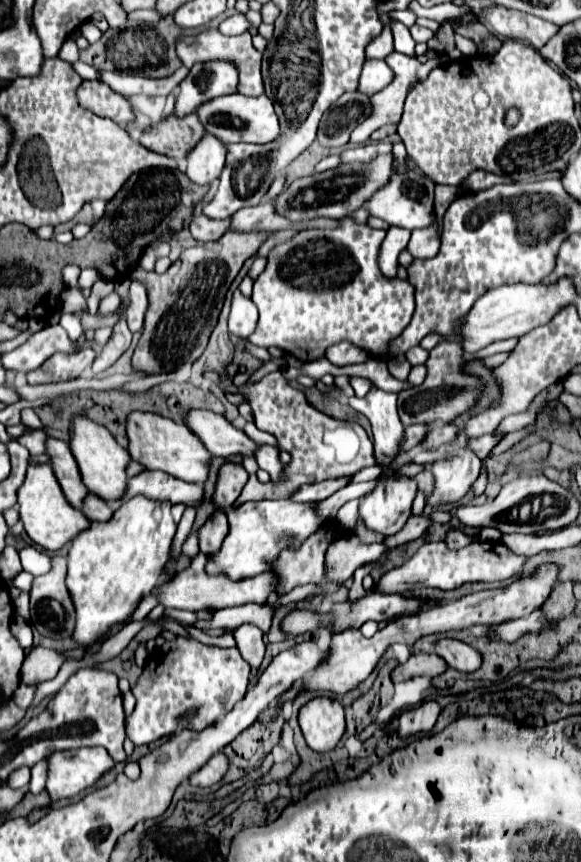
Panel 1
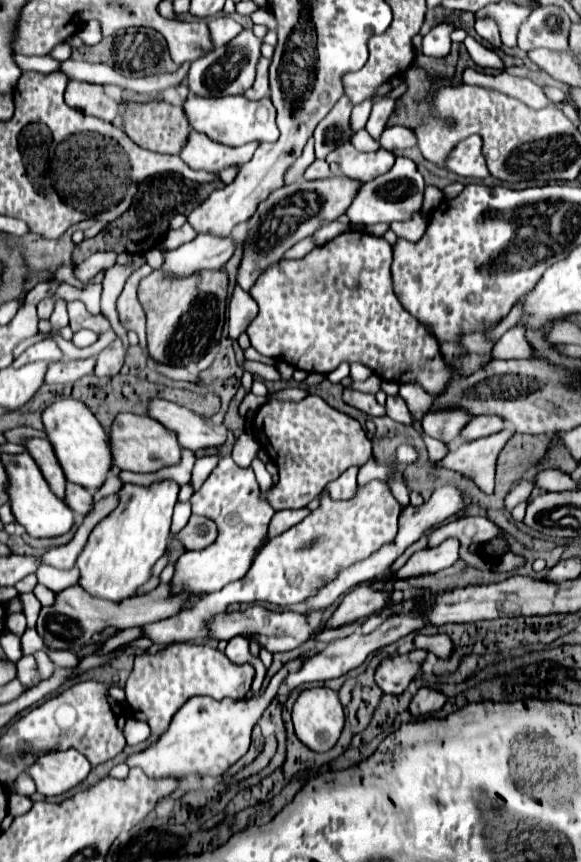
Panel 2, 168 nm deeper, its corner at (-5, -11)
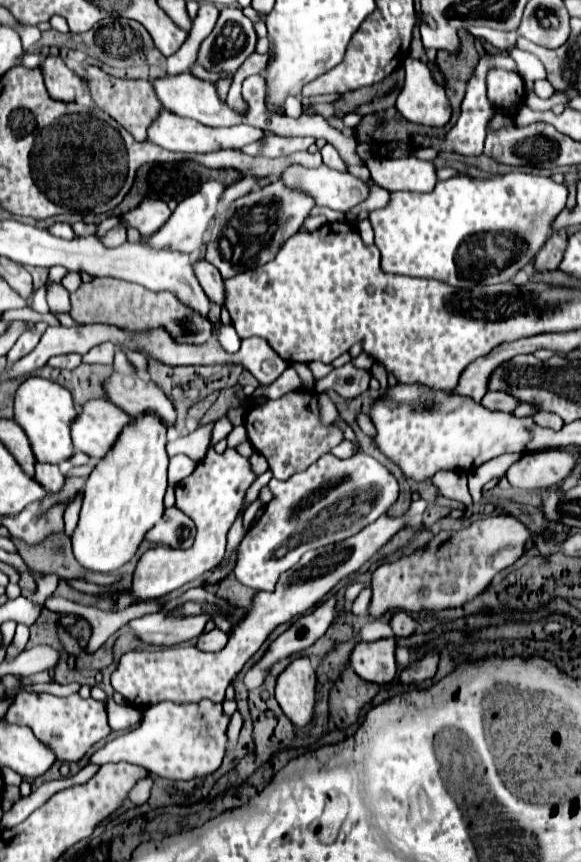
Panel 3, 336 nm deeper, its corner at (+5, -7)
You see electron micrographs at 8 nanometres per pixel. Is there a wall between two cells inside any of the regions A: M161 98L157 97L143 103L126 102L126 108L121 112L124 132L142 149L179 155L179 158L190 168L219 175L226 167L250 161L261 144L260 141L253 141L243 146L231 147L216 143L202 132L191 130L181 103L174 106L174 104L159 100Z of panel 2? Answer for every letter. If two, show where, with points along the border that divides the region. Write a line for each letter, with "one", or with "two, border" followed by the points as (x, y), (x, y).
A: two, border (191, 130), (181, 146), (179, 154)

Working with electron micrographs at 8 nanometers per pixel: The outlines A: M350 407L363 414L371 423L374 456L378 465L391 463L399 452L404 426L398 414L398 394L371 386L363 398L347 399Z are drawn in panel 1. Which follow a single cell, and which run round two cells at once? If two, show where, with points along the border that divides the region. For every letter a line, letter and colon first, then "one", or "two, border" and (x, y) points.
A: one

